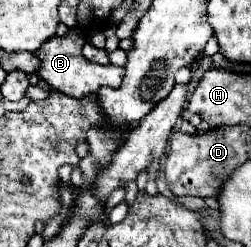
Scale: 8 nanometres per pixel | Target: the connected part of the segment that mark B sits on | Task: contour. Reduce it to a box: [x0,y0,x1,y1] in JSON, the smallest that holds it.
[36,29,124,97]

